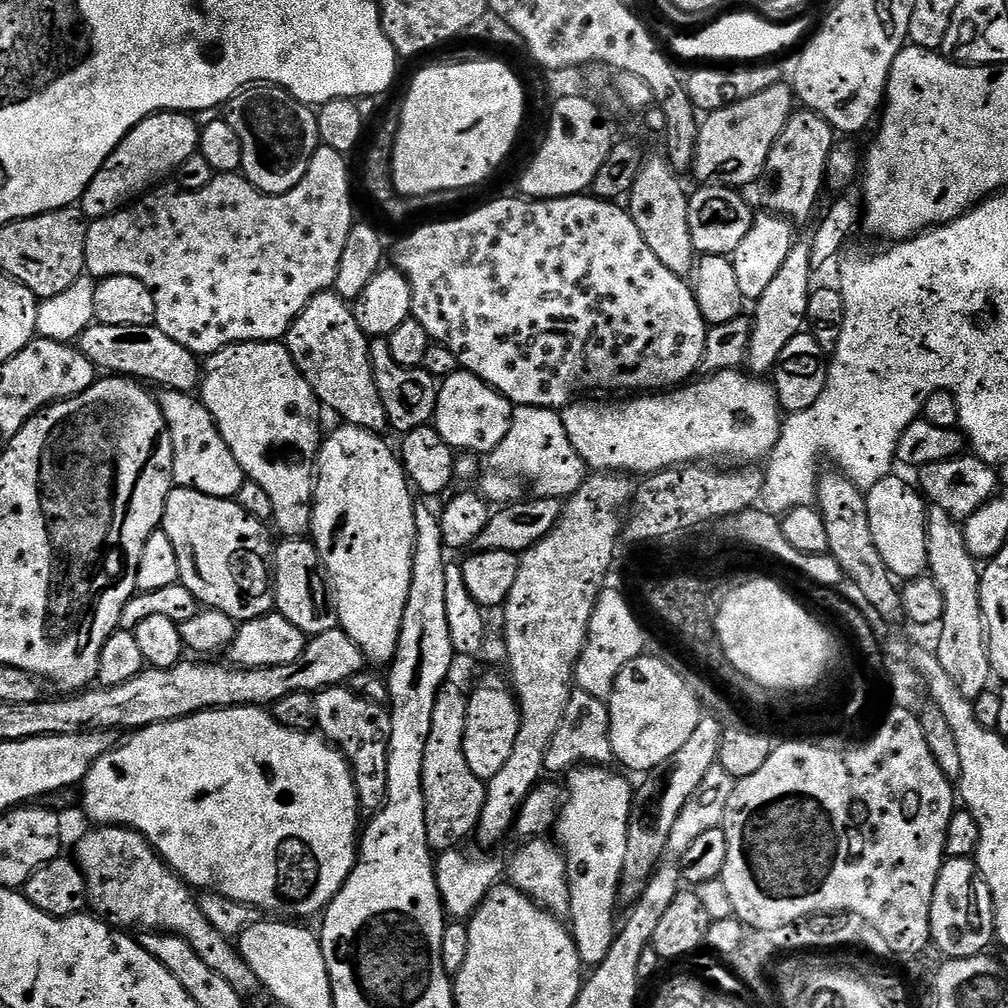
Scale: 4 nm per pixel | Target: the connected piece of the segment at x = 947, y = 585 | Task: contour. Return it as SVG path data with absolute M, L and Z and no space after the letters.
M929 507L928 514L928 572L938 586L944 603L944 613L938 625L940 637L934 651L942 670L950 674L954 686L975 702L978 694L989 691L988 679L993 679L992 663L988 657L988 629L984 626L984 615L980 605L980 573L976 557L970 554L961 521L946 510Z

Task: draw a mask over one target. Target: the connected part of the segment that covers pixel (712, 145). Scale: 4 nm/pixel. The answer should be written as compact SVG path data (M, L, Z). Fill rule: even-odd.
M781 82L762 90L762 94L754 94L754 98L707 113L696 143L694 173L699 183L737 190L744 190L747 184L755 185L763 177L766 158L793 111L794 93L787 83Z

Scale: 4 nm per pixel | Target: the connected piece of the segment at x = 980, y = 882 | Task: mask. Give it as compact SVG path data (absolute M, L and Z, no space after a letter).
M945 859L940 867L938 882L934 886L934 898L930 906L931 943L936 944L945 957L961 960L989 951L988 943L996 936L996 911L990 894L990 886L980 873L975 859Z

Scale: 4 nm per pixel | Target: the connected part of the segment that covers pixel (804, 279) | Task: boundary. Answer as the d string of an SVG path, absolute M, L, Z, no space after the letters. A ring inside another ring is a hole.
M797 239L792 245L790 254L786 254L786 262L782 262L777 276L759 300L755 301L756 316L751 317L752 333L748 343L746 368L752 374L771 373L778 362L778 354L786 350L786 342L799 332L805 331L808 319L808 296L814 287L814 271L810 264L811 239Z

